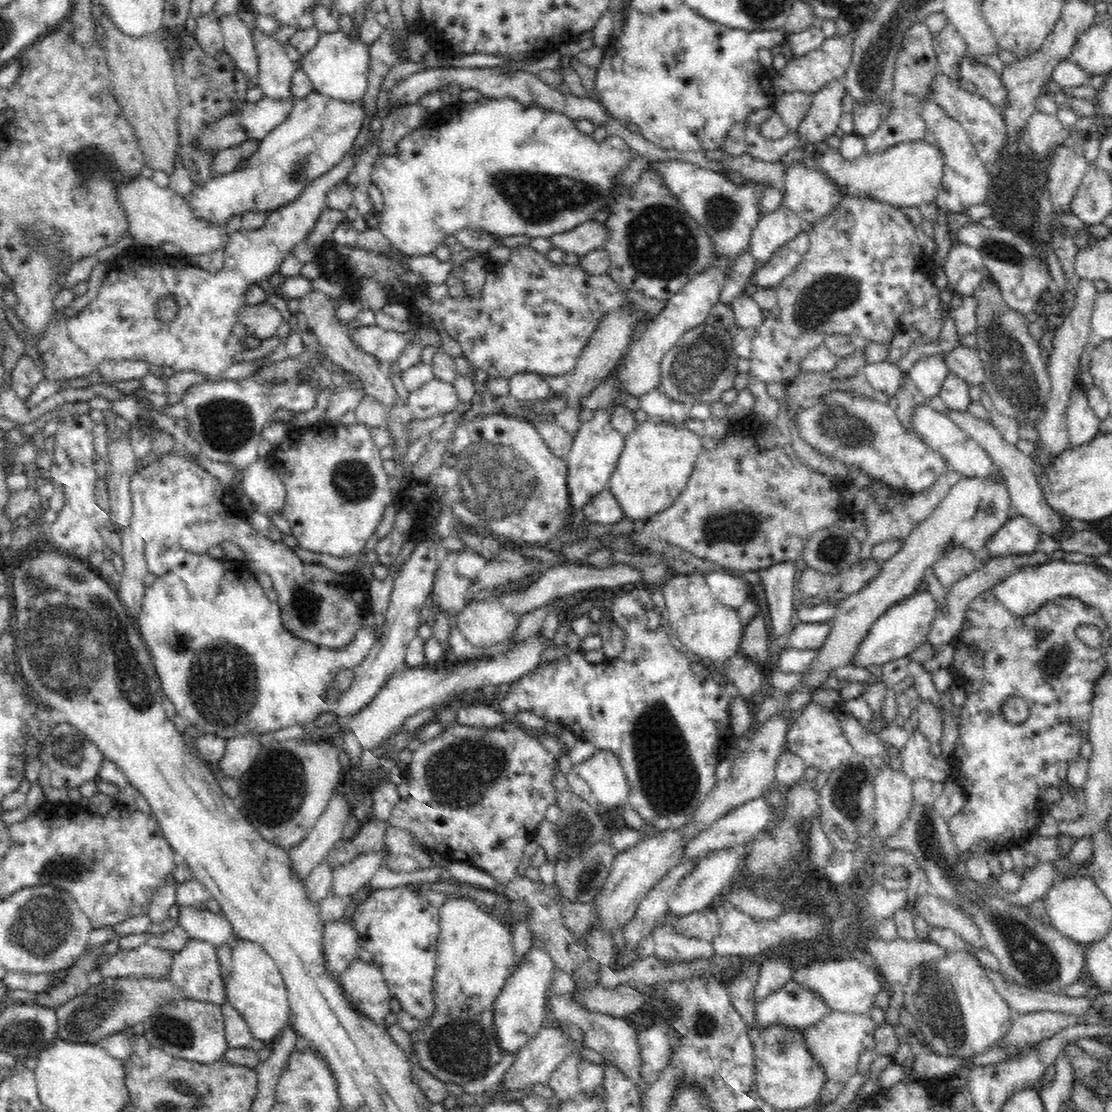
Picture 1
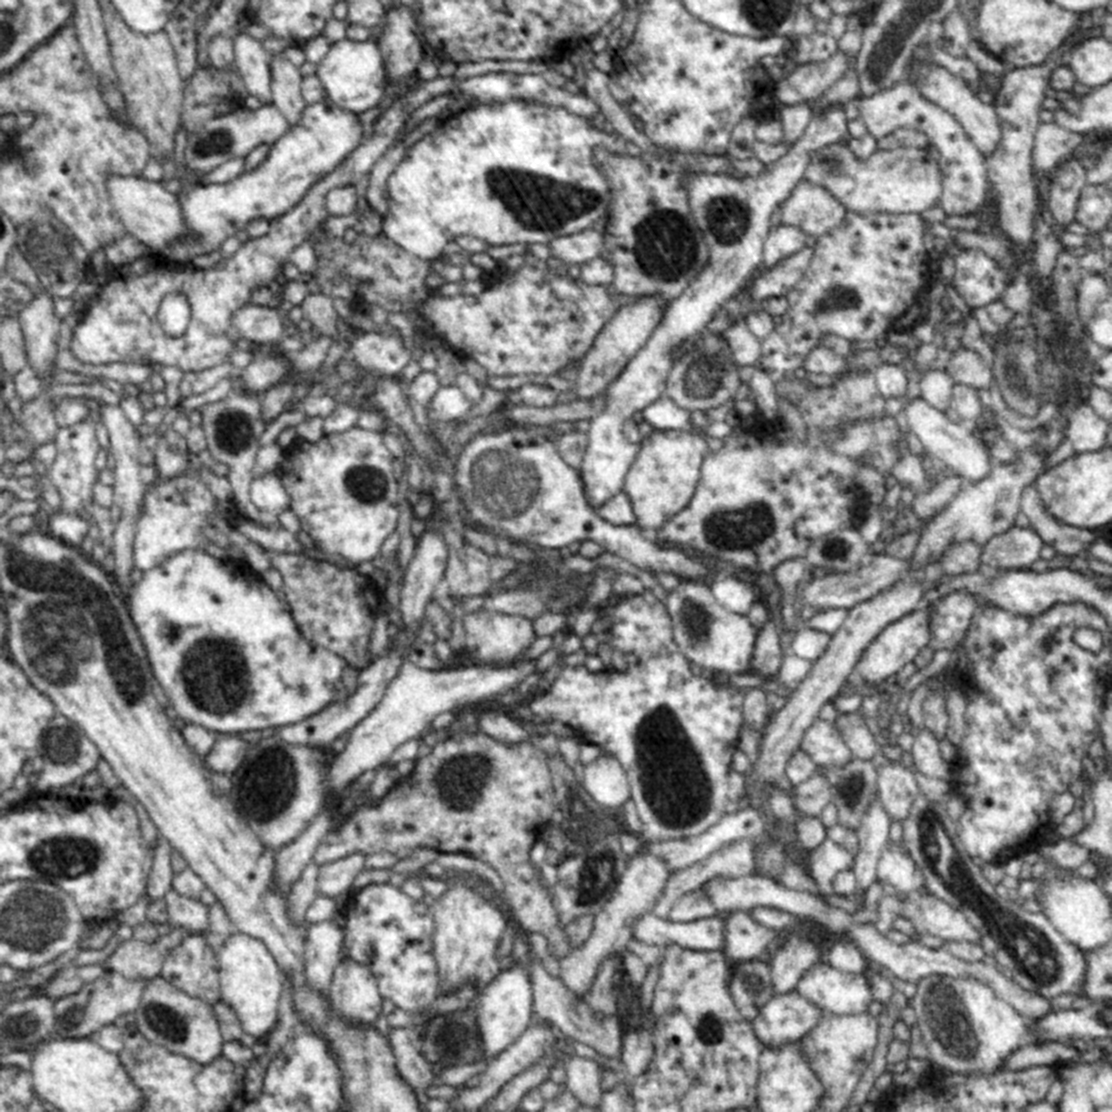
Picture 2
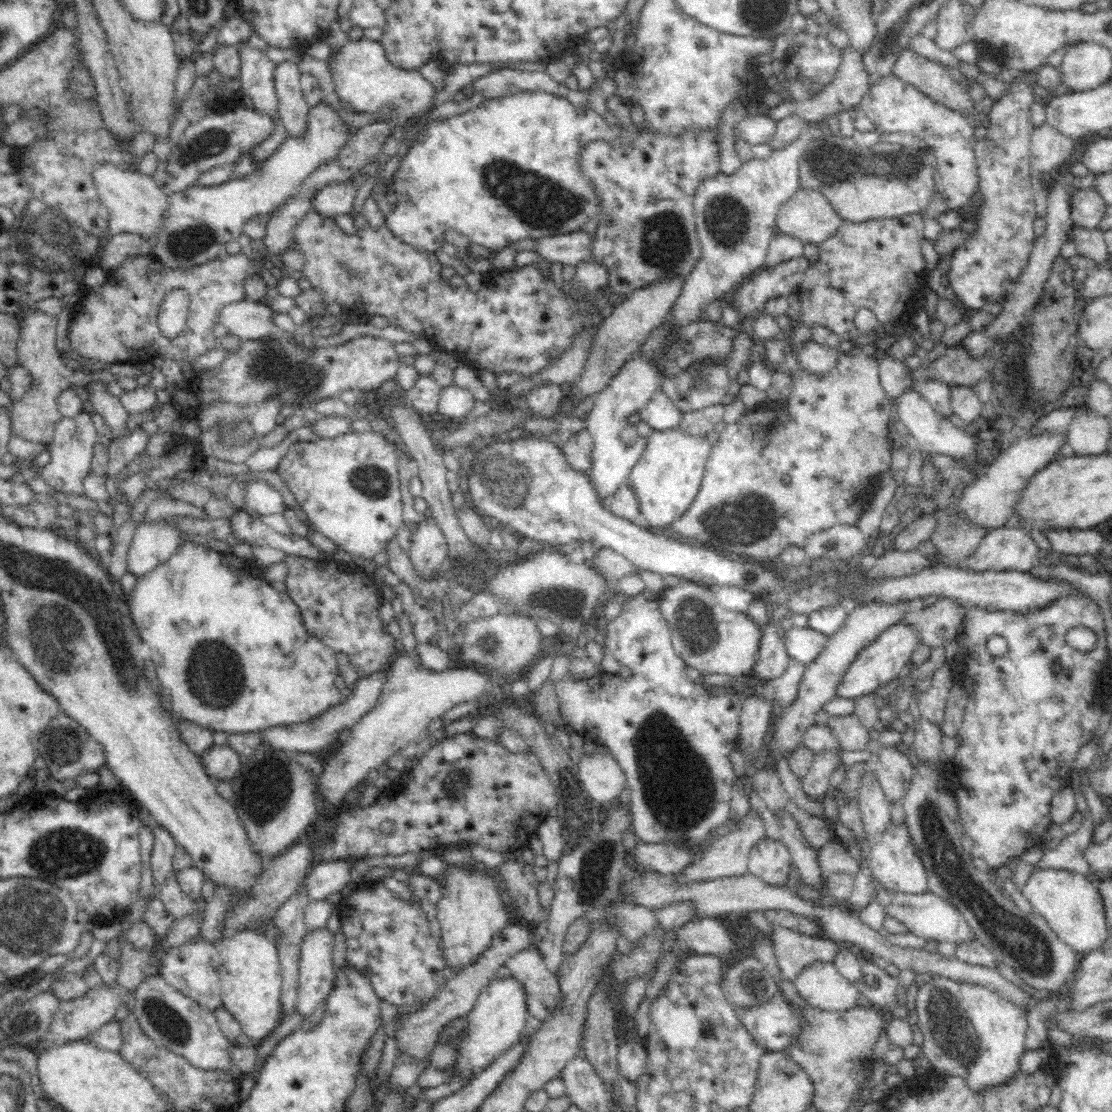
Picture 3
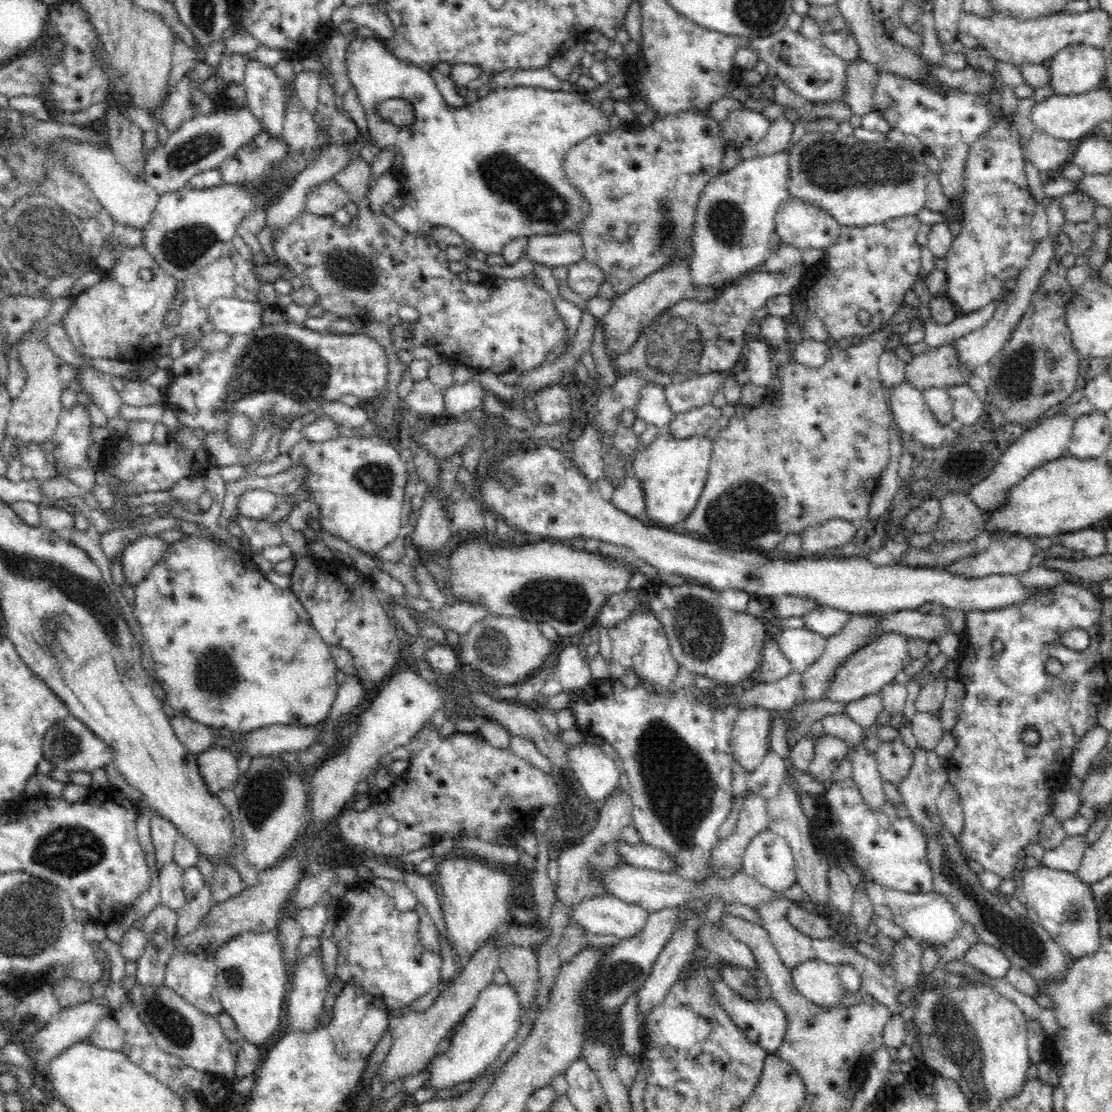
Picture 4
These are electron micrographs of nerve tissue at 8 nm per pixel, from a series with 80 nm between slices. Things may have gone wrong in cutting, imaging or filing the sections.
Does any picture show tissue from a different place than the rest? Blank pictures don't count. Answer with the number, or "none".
none

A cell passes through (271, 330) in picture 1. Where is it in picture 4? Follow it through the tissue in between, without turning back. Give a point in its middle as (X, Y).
(230, 316)

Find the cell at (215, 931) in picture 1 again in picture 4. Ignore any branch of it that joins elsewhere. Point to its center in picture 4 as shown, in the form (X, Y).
(171, 881)

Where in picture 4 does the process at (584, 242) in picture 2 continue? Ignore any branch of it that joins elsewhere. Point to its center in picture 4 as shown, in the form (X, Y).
(566, 249)

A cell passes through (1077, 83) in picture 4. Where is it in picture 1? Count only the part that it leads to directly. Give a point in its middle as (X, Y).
(1098, 50)

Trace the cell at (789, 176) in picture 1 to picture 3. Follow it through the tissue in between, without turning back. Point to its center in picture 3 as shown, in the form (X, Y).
(807, 215)

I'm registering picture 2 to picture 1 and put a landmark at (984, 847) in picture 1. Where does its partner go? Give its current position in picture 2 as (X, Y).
(991, 854)

